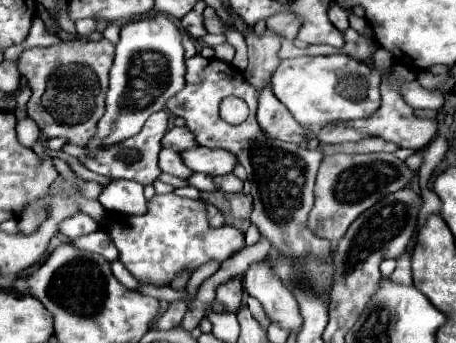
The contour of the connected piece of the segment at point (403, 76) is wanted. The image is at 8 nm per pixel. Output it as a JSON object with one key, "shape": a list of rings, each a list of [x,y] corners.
{"shape":[[[393,64],[389,82],[381,82],[381,108],[369,118],[349,120],[349,122],[333,122],[333,124],[323,126],[317,134],[319,142],[339,144],[339,142],[349,142],[349,140],[357,142],[357,140],[367,138],[367,136],[379,136],[383,140],[395,142],[399,148],[413,148],[413,150],[425,148],[435,138],[439,122],[435,118],[417,118],[413,108],[403,100],[401,86],[403,86],[403,82],[411,82],[411,80],[415,80],[413,70],[409,70],[407,66],[401,66],[401,64]]]}

